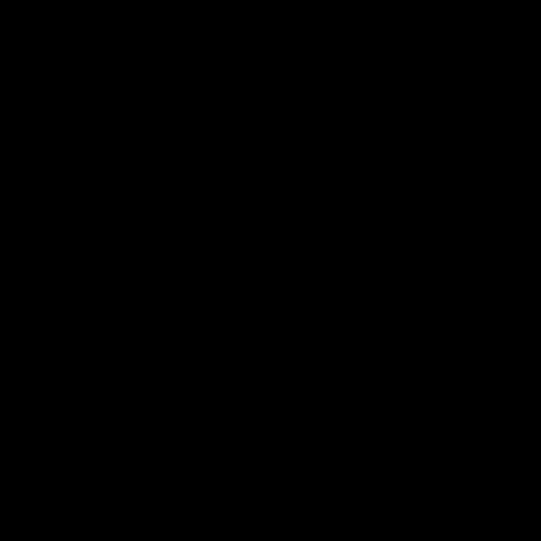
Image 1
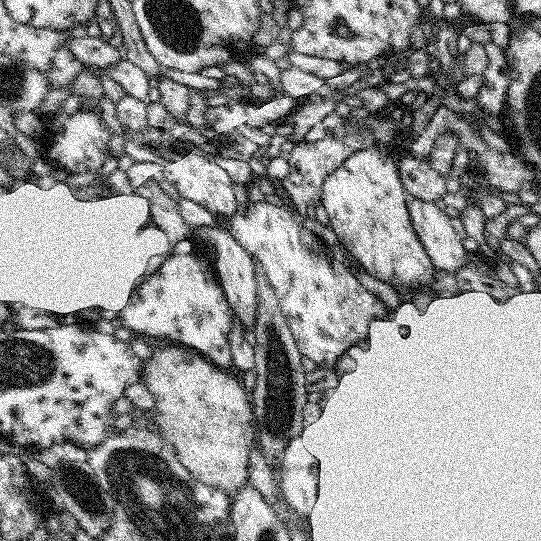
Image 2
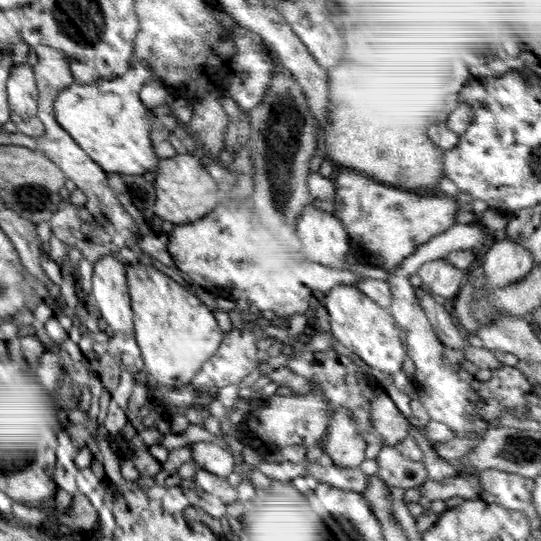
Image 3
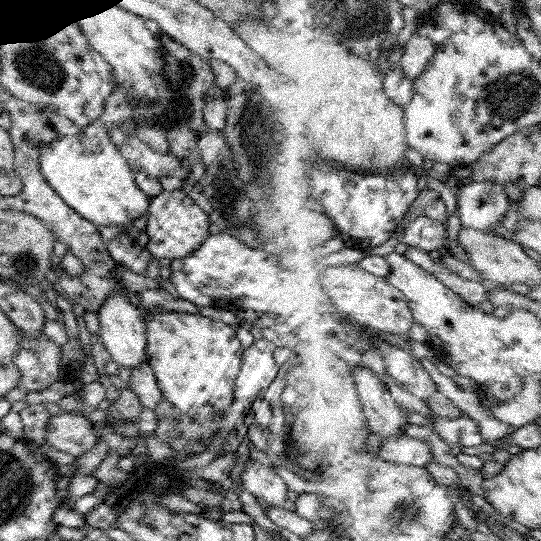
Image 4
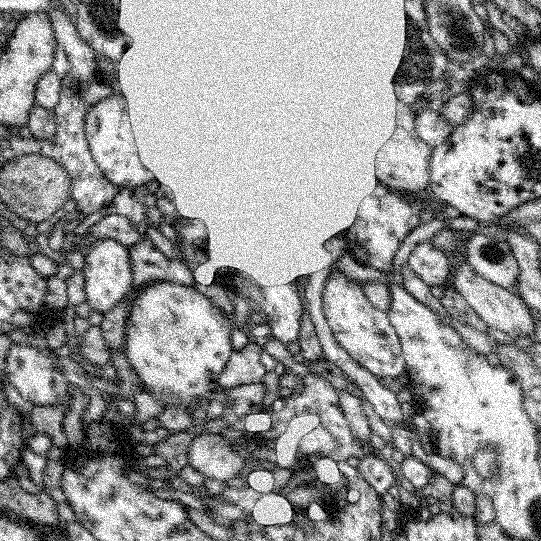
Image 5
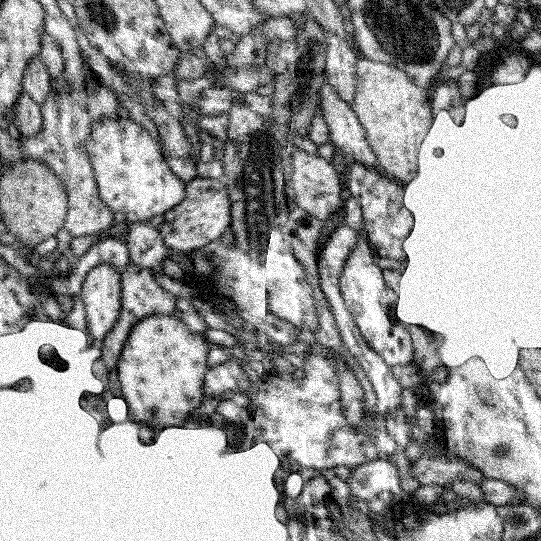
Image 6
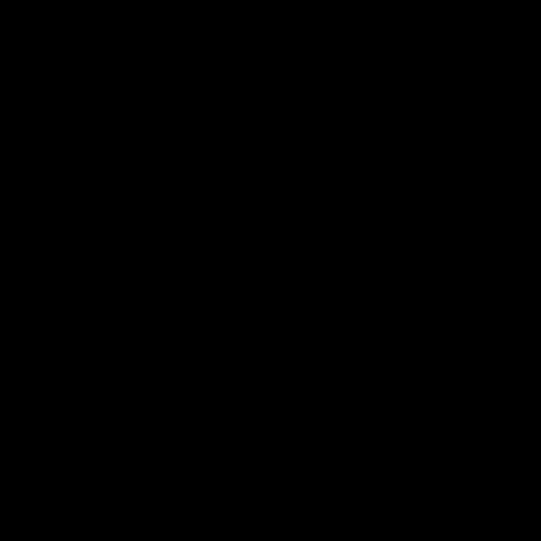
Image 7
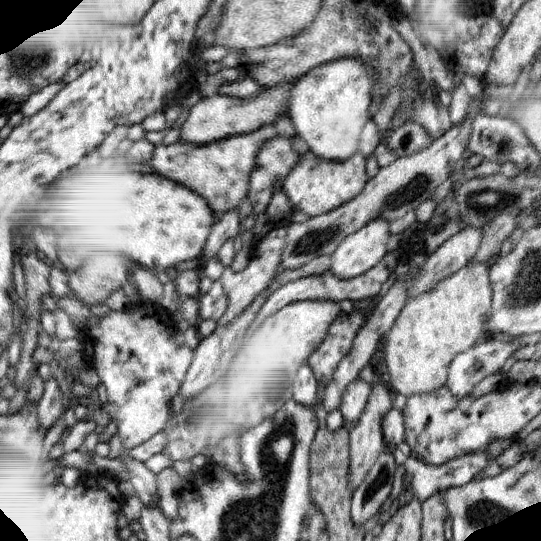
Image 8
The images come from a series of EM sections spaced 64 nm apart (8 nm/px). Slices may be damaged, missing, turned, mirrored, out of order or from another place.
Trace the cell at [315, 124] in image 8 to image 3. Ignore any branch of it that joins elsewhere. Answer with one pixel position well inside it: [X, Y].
[106, 119]

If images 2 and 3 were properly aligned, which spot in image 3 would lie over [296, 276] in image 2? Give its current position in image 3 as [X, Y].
[252, 264]

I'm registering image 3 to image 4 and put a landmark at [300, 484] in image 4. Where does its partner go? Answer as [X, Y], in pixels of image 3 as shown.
[245, 461]

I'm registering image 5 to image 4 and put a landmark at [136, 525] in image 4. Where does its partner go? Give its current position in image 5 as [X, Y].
[80, 489]

